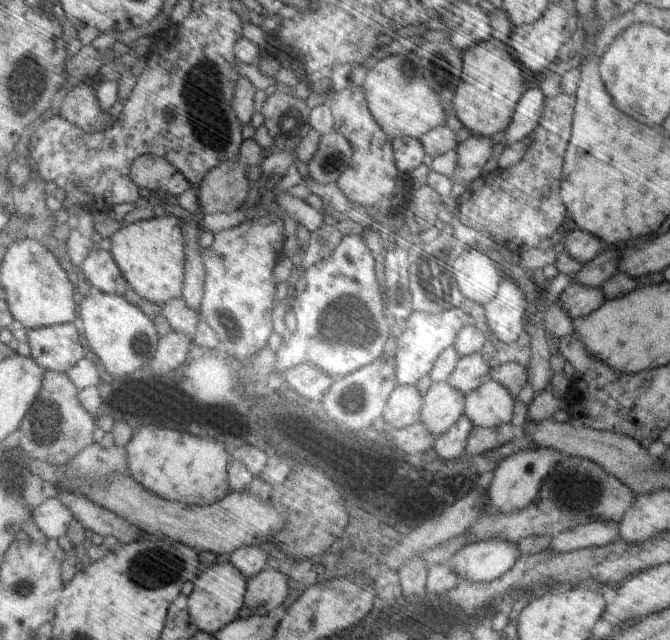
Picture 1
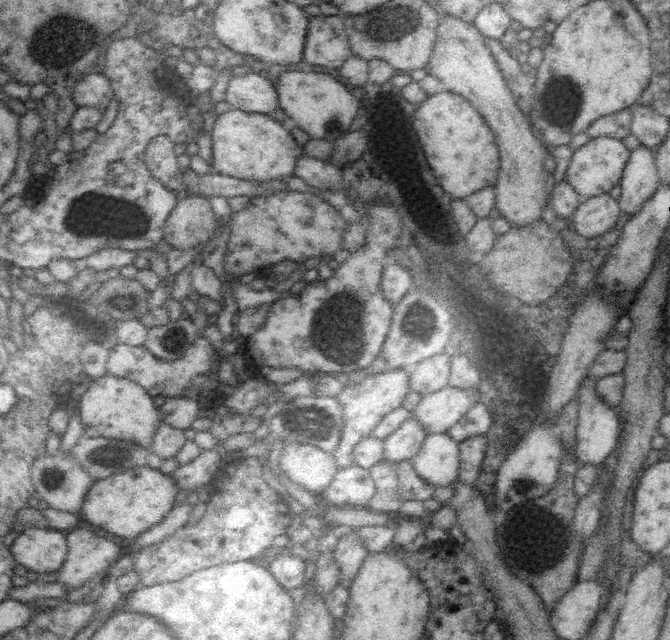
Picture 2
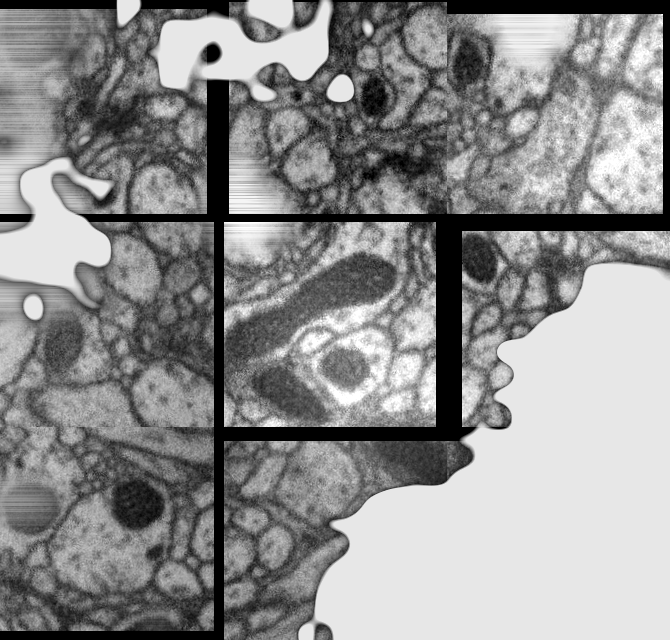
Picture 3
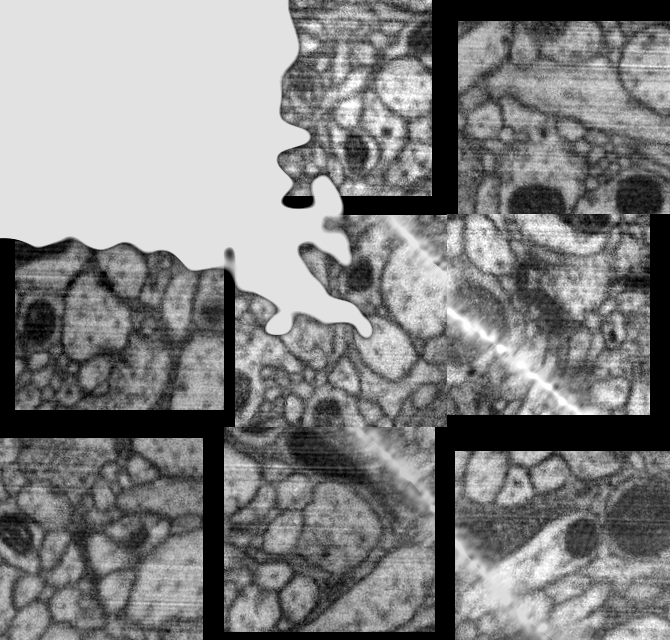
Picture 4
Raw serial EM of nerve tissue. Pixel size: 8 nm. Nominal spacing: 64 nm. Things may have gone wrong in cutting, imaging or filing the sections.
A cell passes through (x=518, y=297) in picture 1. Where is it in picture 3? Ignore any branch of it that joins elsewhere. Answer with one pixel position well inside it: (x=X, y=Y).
(x=536, y=295)

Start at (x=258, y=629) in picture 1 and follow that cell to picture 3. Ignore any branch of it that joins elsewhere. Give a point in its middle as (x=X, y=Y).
(x=234, y=597)

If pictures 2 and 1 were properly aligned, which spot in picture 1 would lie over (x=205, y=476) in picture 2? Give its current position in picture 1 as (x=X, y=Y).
(x=472, y=171)

